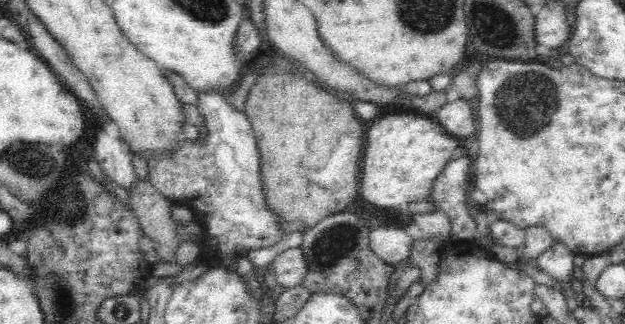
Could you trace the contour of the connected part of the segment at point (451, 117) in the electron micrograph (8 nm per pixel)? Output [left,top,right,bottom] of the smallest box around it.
[437,98,474,137]

